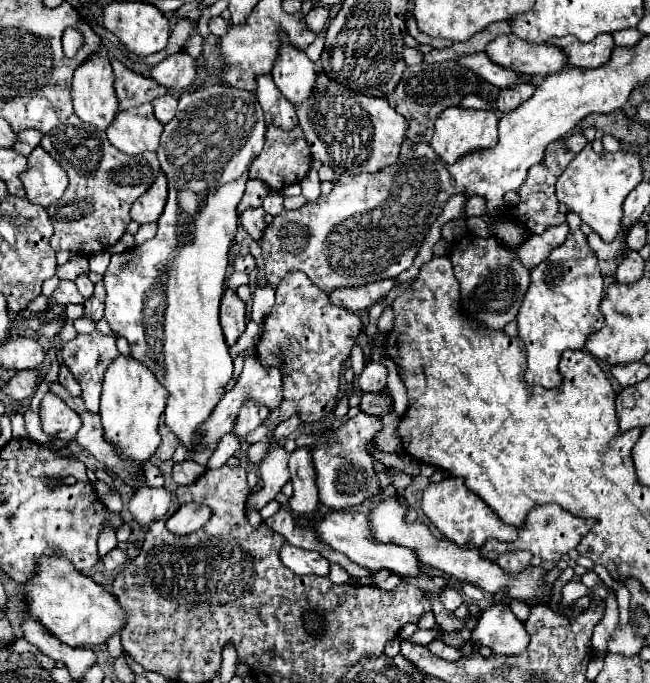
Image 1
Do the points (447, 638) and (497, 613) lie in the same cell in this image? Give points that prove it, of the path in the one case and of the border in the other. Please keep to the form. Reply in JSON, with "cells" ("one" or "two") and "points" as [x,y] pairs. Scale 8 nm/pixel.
{"cells":"two","points":[[479,617],[476,627],[472,630],[472,639],[478,641],[480,645]]}

